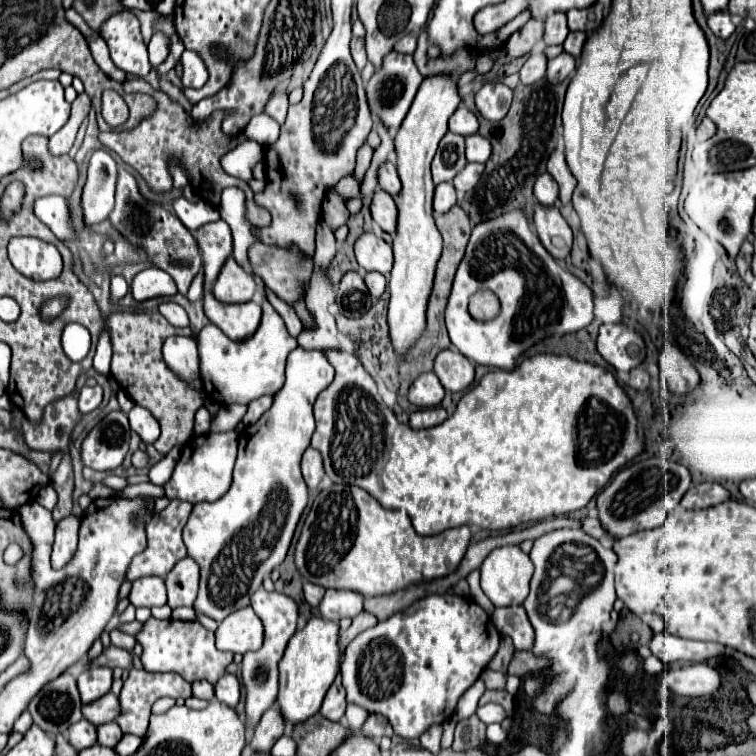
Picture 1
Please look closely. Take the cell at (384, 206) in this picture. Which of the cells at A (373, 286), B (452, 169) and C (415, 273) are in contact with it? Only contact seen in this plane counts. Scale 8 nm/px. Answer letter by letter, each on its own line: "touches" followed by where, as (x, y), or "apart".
A: apart
B: apart
C: touches (396, 216)

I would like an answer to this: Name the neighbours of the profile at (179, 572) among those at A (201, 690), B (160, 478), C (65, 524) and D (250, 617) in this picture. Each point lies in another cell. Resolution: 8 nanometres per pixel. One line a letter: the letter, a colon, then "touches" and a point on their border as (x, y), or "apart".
A: apart
B: apart
C: apart
D: apart

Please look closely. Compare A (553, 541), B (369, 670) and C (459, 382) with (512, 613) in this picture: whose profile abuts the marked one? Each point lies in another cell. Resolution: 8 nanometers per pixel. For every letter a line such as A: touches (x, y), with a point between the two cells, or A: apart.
A: touches (531, 626)
B: touches (495, 625)
C: apart

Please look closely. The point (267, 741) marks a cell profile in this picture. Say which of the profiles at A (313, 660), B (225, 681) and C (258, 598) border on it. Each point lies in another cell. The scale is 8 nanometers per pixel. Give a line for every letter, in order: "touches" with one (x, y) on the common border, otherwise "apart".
A: touches (282, 715)
B: apart
C: touches (264, 712)

